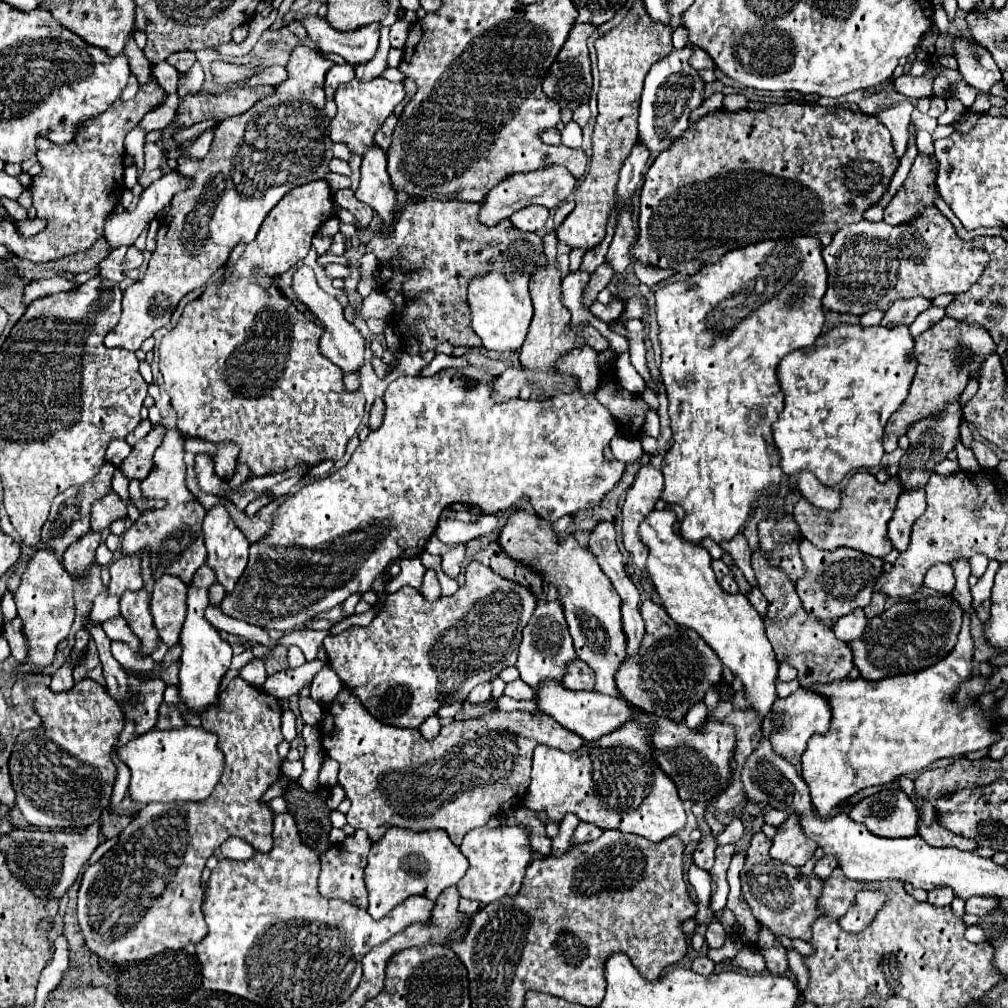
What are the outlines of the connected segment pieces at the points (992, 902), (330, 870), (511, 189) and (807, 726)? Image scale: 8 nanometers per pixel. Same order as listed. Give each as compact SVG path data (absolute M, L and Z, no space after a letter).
M972 896L966 900L966 912L968 914L978 914L978 916L984 916L984 914L990 914L990 912L996 912L1000 908L1000 902L996 898L980 898L980 896Z
M354 830L352 834L346 836L344 842L334 844L330 850L320 854L322 860L322 872L318 880L318 890L326 898L342 898L346 902L352 902L360 908L368 908L368 892L364 886L364 868L366 868L366 858L370 852L370 838L364 830Z
M544 166L532 172L522 172L522 174L510 174L510 178L502 180L498 186L494 186L486 198L482 200L482 208L478 212L478 222L484 226L496 226L498 222L510 218L514 212L530 206L530 204L540 204L546 206L548 210L556 208L568 194L572 194L576 186L574 176L564 168L564 166Z
M800 688L786 698L778 698L766 718L762 720L762 736L770 740L772 750L782 758L802 756L806 750L806 742L814 734L826 734L830 728L830 704L824 696L812 692L810 688Z

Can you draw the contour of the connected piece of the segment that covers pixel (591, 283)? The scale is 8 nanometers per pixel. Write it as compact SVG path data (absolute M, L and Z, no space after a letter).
M602 264L602 266L590 276L590 280L588 280L586 288L584 288L584 304L586 304L586 306L594 304L598 292L600 292L602 288L606 288L610 280L612 280L612 270L610 270L610 266Z

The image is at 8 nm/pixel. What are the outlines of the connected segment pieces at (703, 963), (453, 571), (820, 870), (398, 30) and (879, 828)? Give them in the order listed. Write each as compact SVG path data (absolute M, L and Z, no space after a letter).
M700 956L700 958L696 958L696 960L692 962L692 970L698 972L698 974L702 974L702 976L714 974L714 968L716 968L716 964L714 964L708 956Z
M456 546L456 548L446 548L440 552L442 556L441 568L446 576L456 578L462 569L462 563L465 559L466 546Z
M822 856L822 858L818 858L818 860L816 860L814 872L816 872L816 874L822 878L822 880L826 880L826 878L830 876L830 872L832 872L836 866L838 866L836 858L830 858L830 856Z
M396 20L390 28L390 44L392 48L400 48L404 50L404 44L406 44L406 38L408 38L408 30L410 30L410 24L406 20Z
M900 788L860 800L848 816L884 838L906 838L918 830L918 810Z

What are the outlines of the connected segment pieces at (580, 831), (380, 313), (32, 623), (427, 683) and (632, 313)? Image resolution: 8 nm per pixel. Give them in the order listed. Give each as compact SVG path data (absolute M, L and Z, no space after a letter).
M580 822L578 826L576 826L576 830L574 830L574 834L572 834L572 842L570 842L570 846L576 846L576 844L582 844L582 842L590 842L590 840L596 840L598 838L598 834L600 834L602 830L596 826L592 826L592 824L586 824L586 822Z
M372 290L368 298L364 298L362 302L362 308L360 308L360 316L364 320L368 318L390 318L392 314L392 302L390 298L384 294L384 292L378 292L378 290Z
M40 548L28 558L22 582L14 592L14 602L18 608L18 618L22 618L22 634L28 642L28 656L14 668L14 678L24 680L28 674L42 674L42 668L54 662L58 642L68 636L74 622L72 578L52 550Z
M470 562L466 568L466 584L456 594L426 602L420 592L404 586L386 598L382 610L370 626L354 626L336 636L326 636L324 650L328 666L338 674L342 684L360 698L376 720L398 728L418 728L440 706L458 700L464 702L474 686L490 682L502 668L514 666L522 630L534 614L534 608L536 598L528 588L504 580L480 562Z
M630 298L628 300L628 308L626 308L626 318L644 318L644 304L640 298Z

